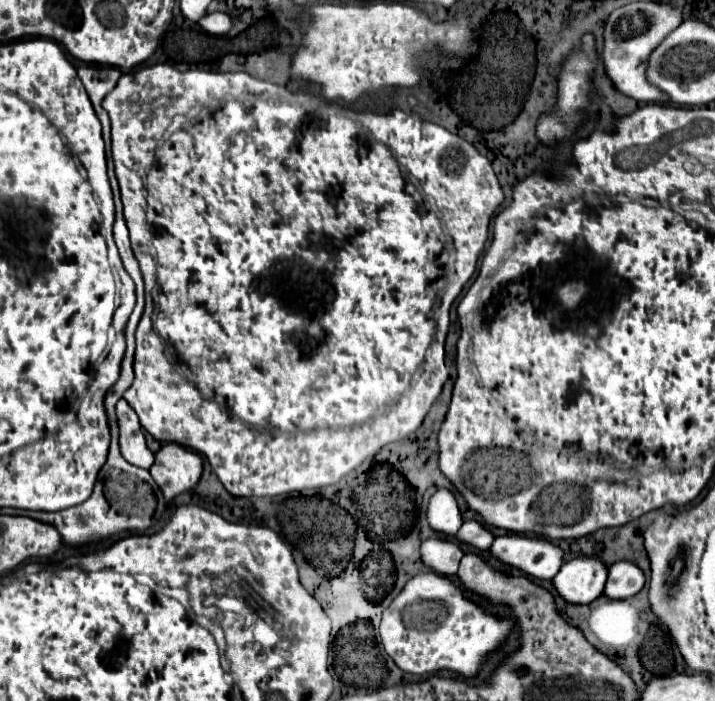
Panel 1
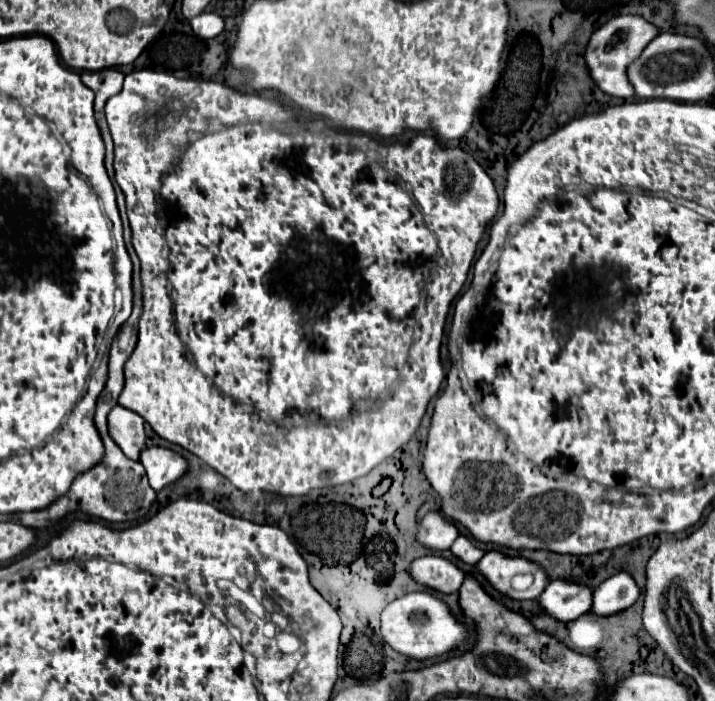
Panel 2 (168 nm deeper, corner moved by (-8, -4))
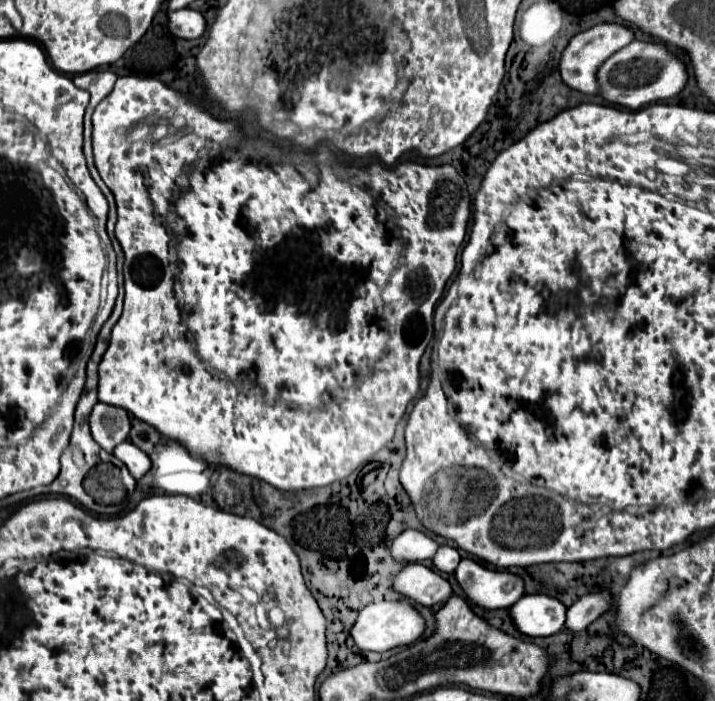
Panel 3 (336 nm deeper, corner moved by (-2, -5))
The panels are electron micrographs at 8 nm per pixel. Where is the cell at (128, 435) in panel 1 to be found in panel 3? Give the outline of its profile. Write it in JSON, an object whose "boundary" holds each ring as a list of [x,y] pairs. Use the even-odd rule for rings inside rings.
{"boundary":[[[106,403],[94,405],[88,417],[88,423],[90,423],[94,441],[106,451],[112,451],[118,443],[126,441],[128,431],[130,431],[128,413],[120,407],[112,407]]]}

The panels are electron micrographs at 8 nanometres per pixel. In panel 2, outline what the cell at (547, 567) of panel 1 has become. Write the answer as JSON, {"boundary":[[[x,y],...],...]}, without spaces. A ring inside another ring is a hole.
{"boundary":[[[492,550],[476,566],[498,592],[516,600],[538,598],[548,586],[546,570],[522,556],[506,556],[504,552]]]}

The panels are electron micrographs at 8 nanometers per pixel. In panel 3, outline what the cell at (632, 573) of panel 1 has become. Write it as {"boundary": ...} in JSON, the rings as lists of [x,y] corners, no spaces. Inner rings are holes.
{"boundary":[[[602,591],[602,593],[590,593],[580,597],[568,611],[566,611],[566,623],[564,629],[570,633],[582,633],[586,631],[586,627],[610,607],[610,593]]]}

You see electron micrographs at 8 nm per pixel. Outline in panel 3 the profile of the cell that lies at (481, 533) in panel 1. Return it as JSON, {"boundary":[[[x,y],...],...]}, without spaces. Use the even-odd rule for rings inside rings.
{"boundary":[[[442,545],[442,547],[438,547],[436,555],[432,557],[432,563],[434,563],[434,567],[436,567],[438,571],[442,571],[442,573],[454,573],[454,569],[456,569],[458,563],[460,563],[460,555],[458,555],[458,551],[456,551],[454,547]]]}

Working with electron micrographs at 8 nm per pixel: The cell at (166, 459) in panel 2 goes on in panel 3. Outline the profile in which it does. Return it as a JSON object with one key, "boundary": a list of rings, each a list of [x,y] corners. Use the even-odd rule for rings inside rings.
{"boundary":[[[128,441],[116,445],[112,455],[118,457],[122,463],[126,463],[126,467],[128,467],[130,475],[134,475],[134,479],[140,479],[150,469],[150,459],[146,457],[146,453],[142,453],[136,445],[132,445]]]}

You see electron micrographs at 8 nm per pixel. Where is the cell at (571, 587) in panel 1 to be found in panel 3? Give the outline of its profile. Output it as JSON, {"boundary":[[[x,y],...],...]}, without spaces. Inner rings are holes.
{"boundary":[[[524,595],[510,609],[508,615],[514,627],[528,637],[548,637],[558,633],[566,621],[566,607],[550,595]]]}

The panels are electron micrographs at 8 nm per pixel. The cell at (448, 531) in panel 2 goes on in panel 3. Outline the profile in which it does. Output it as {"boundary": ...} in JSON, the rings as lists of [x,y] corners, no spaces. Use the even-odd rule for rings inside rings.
{"boundary":[[[406,529],[392,541],[390,555],[394,561],[418,563],[418,561],[432,559],[436,549],[438,549],[438,543],[432,541],[428,535],[416,531],[416,529]]]}

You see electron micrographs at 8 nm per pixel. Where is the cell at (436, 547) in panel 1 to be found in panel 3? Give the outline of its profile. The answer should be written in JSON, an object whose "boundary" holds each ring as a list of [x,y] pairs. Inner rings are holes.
{"boundary":[[[422,563],[406,565],[392,583],[392,589],[406,599],[412,599],[424,607],[444,603],[452,595],[450,583],[436,571],[424,567]]]}

